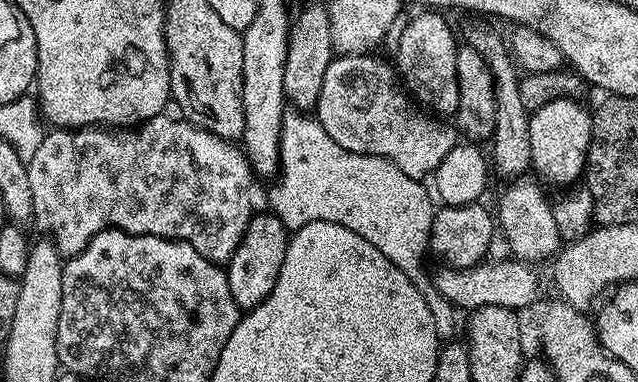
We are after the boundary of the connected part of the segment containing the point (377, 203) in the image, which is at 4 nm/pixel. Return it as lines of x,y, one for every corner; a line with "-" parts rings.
292,108
284,116
280,168
272,184
268,190
271,213
280,217
289,232
318,220
342,224
342,228
358,232
362,240
370,240
418,288
434,316
434,328
441,340
457,337
457,307
438,292
433,275
424,268
424,253
427,255
430,250
436,210
432,206
433,195
430,190
428,195
421,179
406,176
406,172
385,158
342,148
316,117

